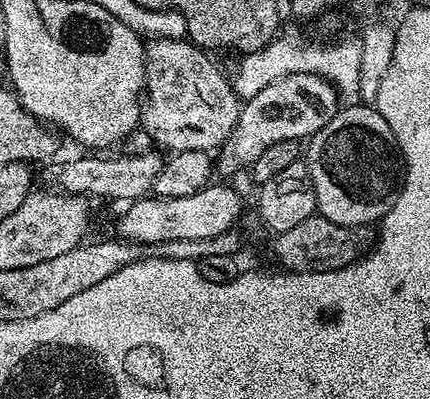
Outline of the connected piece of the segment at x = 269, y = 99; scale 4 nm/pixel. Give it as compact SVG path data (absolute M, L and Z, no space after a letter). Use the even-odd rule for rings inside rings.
M296 73L288 77L280 77L280 81L272 81L272 85L264 85L256 97L245 100L238 112L238 120L234 133L222 144L216 163L219 168L234 171L238 163L253 165L256 157L268 149L268 145L280 145L280 141L309 140L340 110L338 90L326 79L312 73Z

